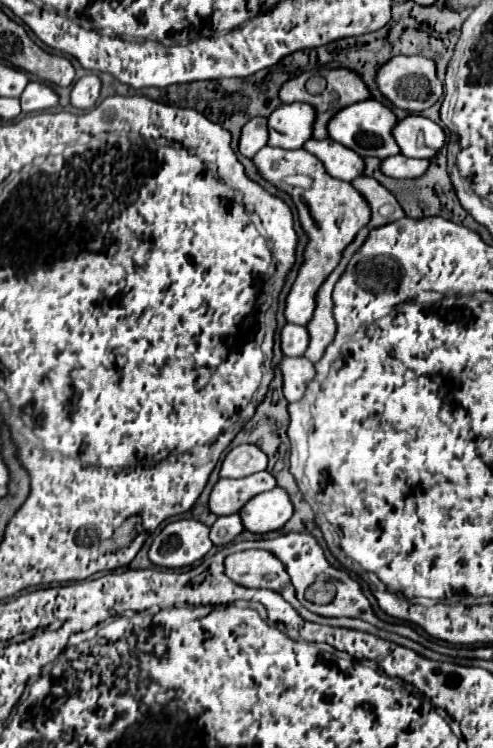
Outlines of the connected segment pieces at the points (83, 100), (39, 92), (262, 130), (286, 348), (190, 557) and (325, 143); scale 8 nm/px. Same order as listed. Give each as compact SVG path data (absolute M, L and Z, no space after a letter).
M87 74L75 82L71 90L71 104L81 110L89 110L95 106L101 92L101 80L95 74Z
M29 82L21 94L21 108L23 112L43 112L55 108L59 104L57 92L45 82Z
M251 118L241 132L239 152L247 158L253 158L263 146L267 146L269 132L267 132L267 118Z
M285 324L281 330L281 348L285 356L305 356L305 348L309 348L309 334L305 326Z
M195 520L169 522L151 542L149 560L165 568L185 568L201 560L213 542L209 540L209 528Z
M311 138L309 142L305 142L303 148L309 150L313 156L317 156L333 178L353 182L357 176L363 176L363 170L365 170L363 158L357 156L357 152L353 152L351 148L337 144L335 140Z

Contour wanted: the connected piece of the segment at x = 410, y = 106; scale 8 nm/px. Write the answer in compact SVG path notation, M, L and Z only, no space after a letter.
M395 56L377 72L379 90L397 106L409 112L431 108L443 96L443 84L435 74L435 62L423 56Z

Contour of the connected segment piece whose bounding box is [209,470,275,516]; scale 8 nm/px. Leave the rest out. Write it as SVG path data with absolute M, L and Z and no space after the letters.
M267 470L247 478L237 478L237 480L221 478L209 496L209 508L217 516L239 512L249 498L261 492L267 492L273 486L275 486L275 480Z

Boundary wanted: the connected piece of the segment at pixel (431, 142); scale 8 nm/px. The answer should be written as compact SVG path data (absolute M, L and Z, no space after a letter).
M407 116L399 120L393 136L401 154L409 158L433 158L445 146L443 128L423 116Z

